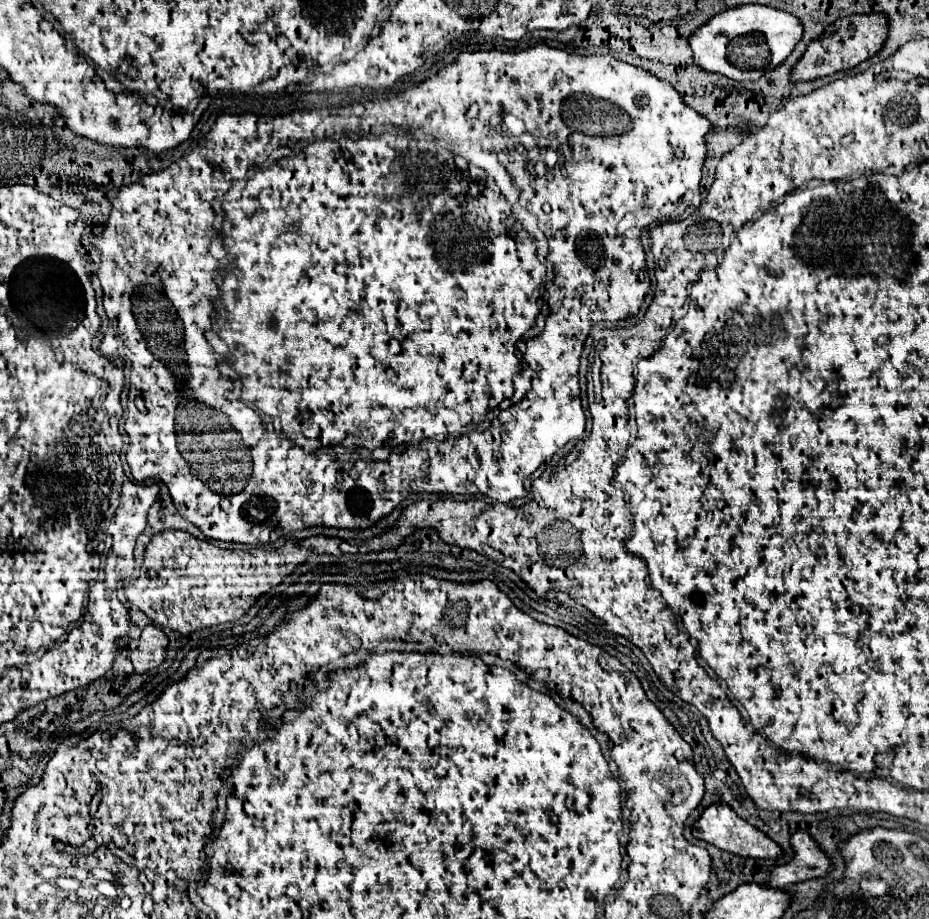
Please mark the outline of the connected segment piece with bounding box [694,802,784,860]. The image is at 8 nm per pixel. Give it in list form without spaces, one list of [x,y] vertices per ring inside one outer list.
[[[724,802],[712,804],[702,812],[700,820],[694,824],[694,836],[698,840],[704,840],[704,842],[712,844],[712,846],[718,846],[720,850],[726,850],[726,852],[732,852],[732,854],[738,854],[738,856],[748,856],[748,858],[772,858],[772,860],[776,860],[784,854],[782,848],[772,838],[768,838],[764,832],[760,832],[758,828],[744,822]]]

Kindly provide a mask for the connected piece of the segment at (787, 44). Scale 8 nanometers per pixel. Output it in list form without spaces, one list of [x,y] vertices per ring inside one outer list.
[[[744,4],[722,10],[706,20],[688,42],[692,58],[702,70],[716,72],[732,80],[758,80],[764,72],[784,62],[800,38],[802,24],[796,16],[782,10],[772,10],[770,6]]]

